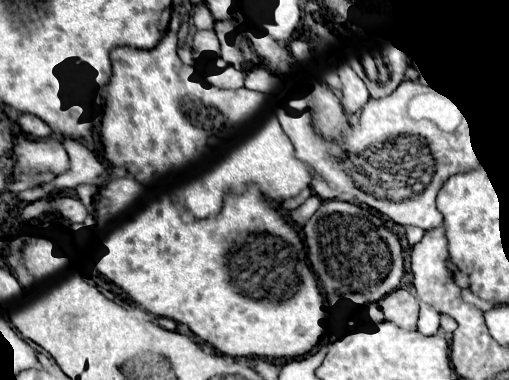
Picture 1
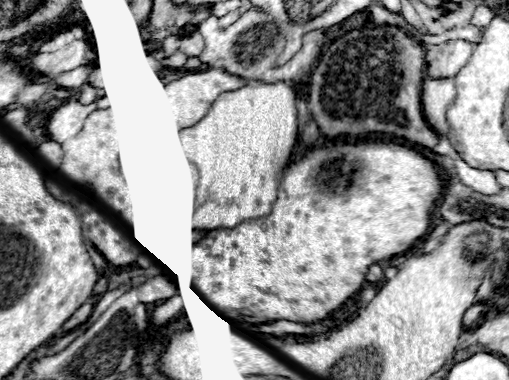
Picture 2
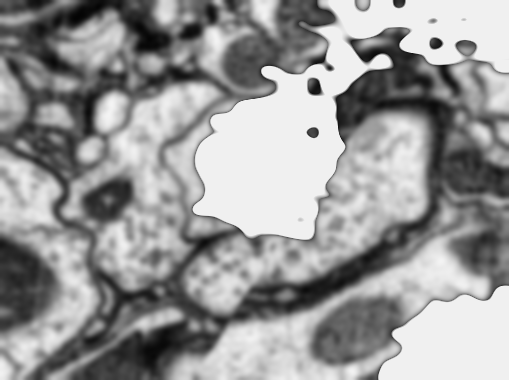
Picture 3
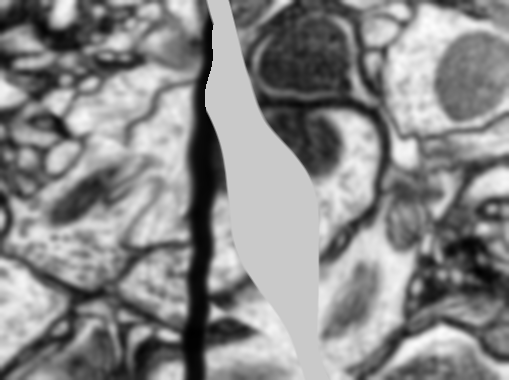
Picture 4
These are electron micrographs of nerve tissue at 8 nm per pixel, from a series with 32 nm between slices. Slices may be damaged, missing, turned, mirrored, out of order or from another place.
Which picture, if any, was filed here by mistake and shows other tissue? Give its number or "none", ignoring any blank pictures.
none

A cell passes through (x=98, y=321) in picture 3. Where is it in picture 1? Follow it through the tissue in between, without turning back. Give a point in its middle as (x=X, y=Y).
(x=33, y=127)

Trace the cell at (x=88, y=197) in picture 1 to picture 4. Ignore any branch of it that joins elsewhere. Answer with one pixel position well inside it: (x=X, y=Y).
(x=126, y=315)

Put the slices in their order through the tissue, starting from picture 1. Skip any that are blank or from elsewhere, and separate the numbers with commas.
1, 4, 2, 3

